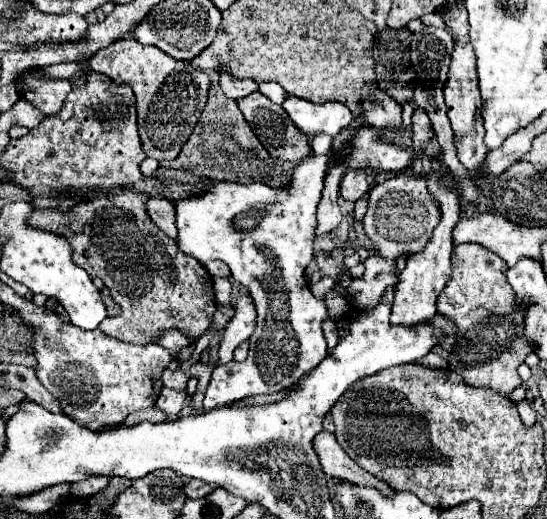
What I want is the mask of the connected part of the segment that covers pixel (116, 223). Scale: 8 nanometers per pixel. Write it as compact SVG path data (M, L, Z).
M120 191L116 197L92 199L68 211L36 209L30 225L64 233L74 249L76 265L92 277L100 277L122 307L122 315L100 323L102 333L124 343L150 345L158 341L164 329L176 329L196 341L212 325L216 313L212 277L196 259L184 257L176 249L176 241L152 223L146 213L146 199L148 195Z

